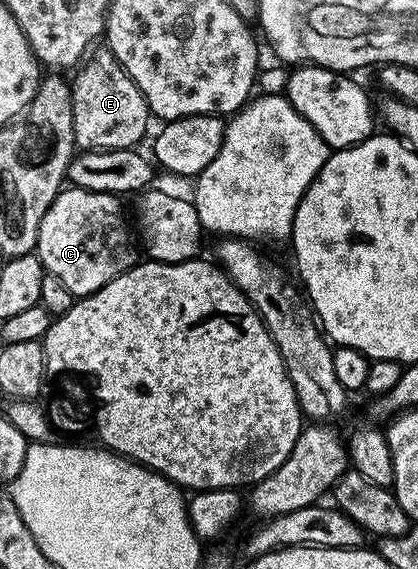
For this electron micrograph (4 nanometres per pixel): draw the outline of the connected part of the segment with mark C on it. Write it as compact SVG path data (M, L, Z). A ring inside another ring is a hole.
M68 186L57 194L42 218L34 255L40 259L45 273L72 292L73 297L89 296L102 290L106 282L130 271L138 263L138 256L132 253L132 236L128 233L128 224L124 221L124 208L120 205L120 200L119 195L110 192L91 192Z

